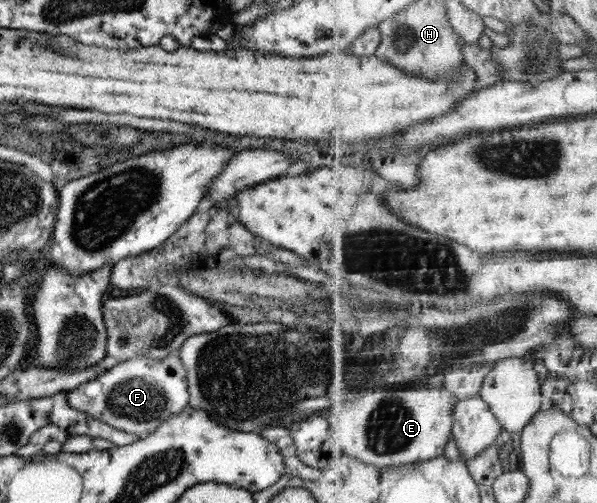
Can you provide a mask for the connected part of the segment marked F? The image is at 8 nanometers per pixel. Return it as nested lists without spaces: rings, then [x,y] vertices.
[[[167,355],[158,359],[134,357],[118,362],[96,377],[77,385],[73,390],[69,390],[67,404],[91,418],[107,423],[114,429],[133,433],[142,438],[154,431],[162,421],[181,412],[188,403],[188,396],[185,369],[180,358]]]

